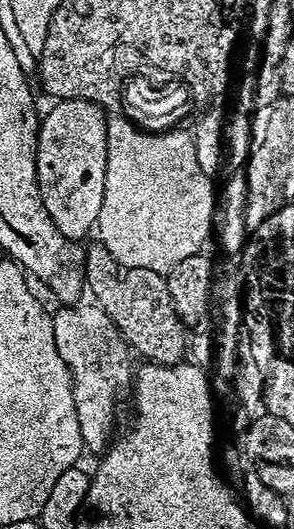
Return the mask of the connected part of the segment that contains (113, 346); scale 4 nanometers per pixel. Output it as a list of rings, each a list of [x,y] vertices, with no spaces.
[[[77,303],[67,307],[57,308],[57,313],[51,314],[52,330],[54,331],[54,347],[58,347],[58,355],[62,355],[62,363],[72,376],[74,387],[74,409],[78,411],[78,427],[82,430],[82,443],[85,450],[90,454],[100,455],[107,450],[113,440],[112,428],[116,425],[116,408],[120,400],[129,396],[134,384],[133,354],[129,344],[124,340],[119,328],[113,323],[106,311],[99,308],[95,303]]]

